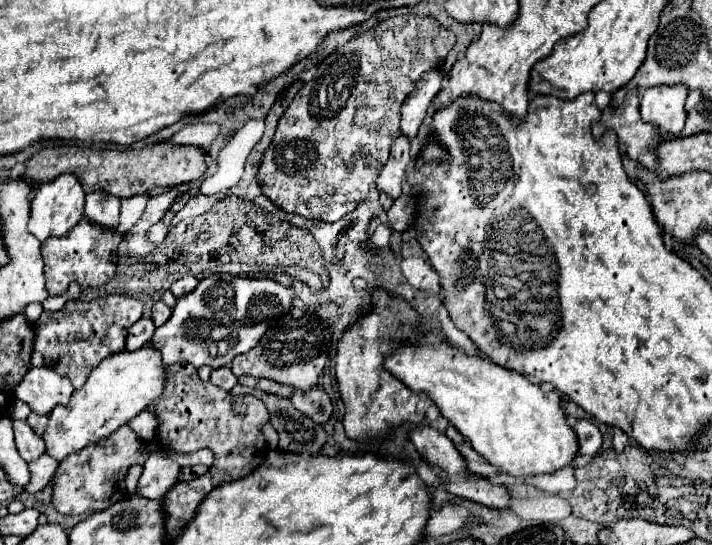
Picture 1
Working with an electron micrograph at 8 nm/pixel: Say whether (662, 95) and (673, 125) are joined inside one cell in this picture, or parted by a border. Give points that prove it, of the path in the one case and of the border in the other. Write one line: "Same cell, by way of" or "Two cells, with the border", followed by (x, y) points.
Same cell, by way of (675, 109)

